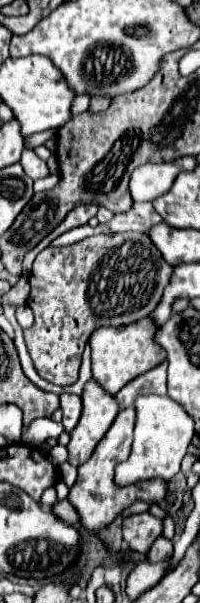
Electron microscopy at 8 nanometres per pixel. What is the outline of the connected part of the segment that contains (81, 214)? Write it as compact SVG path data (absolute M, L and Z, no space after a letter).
M82 204L82 206L76 206L74 210L70 210L70 214L64 218L64 222L62 222L54 232L50 232L50 234L48 234L36 248L40 248L40 252L42 252L42 250L48 248L50 242L52 242L54 238L58 238L60 234L64 234L64 232L68 232L68 230L72 230L72 228L76 228L76 226L88 224L88 220L90 220L92 216L96 216L96 212L98 212L98 206L94 206L94 204Z

